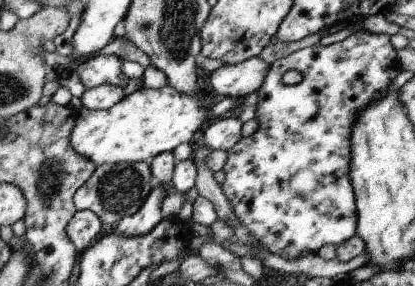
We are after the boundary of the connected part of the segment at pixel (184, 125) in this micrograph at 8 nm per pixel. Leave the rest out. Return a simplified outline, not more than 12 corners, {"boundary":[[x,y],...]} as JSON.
{"boundary":[[142,86],[77,111],[76,154],[149,163],[194,144],[208,98]]}

